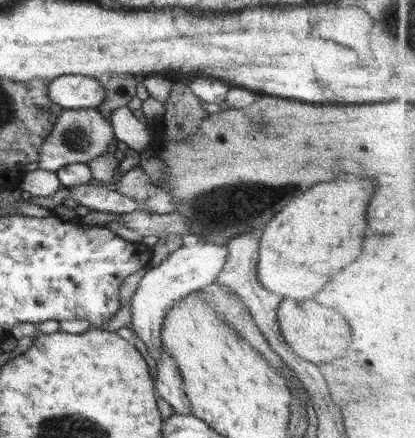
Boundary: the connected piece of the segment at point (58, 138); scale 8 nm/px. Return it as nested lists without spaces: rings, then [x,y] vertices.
[[[98,108],[63,109],[54,123],[52,132],[40,145],[40,155],[37,160],[38,169],[56,172],[58,168],[68,164],[88,164],[90,159],[96,158],[108,150],[108,145],[115,138],[113,133],[110,118],[104,117]]]

